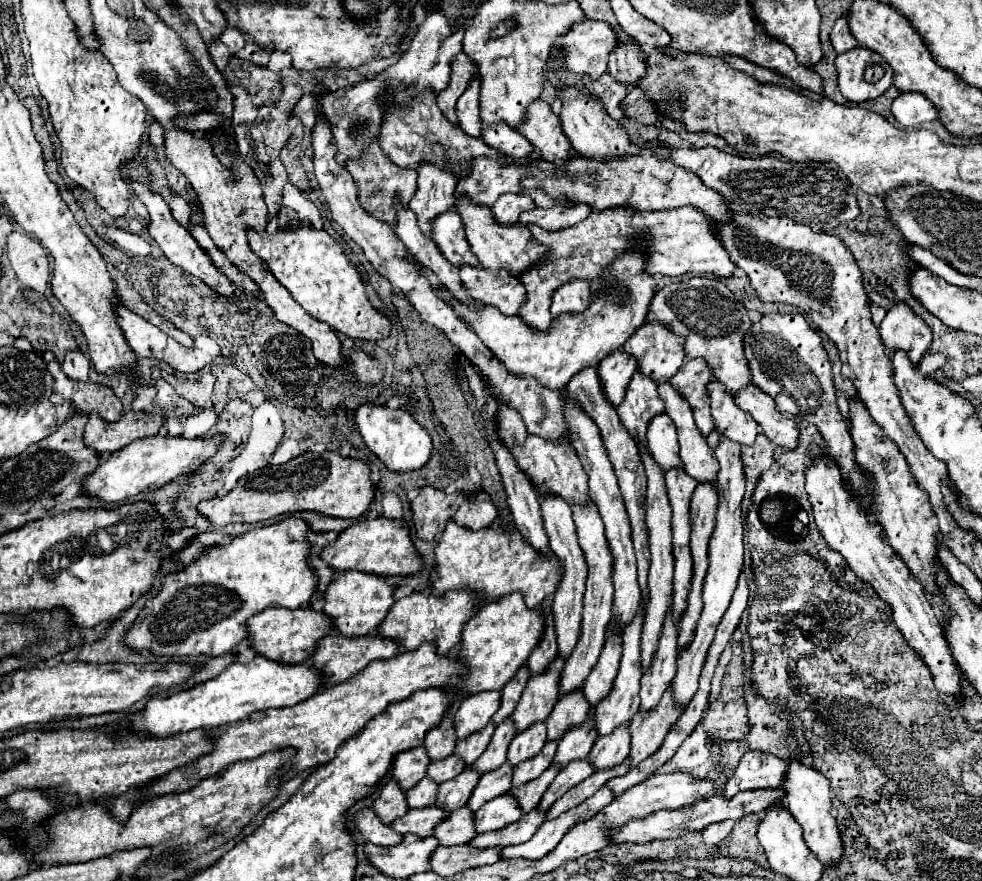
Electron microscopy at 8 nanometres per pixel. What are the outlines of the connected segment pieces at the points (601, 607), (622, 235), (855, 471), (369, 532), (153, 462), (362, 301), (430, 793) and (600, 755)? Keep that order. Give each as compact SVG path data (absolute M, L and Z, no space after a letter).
M587 501L587 507L579 511L579 507L573 509L573 519L577 523L577 535L579 535L579 545L583 549L589 575L587 575L587 591L583 599L583 621L581 621L581 637L575 645L575 651L569 655L563 675L561 675L561 695L571 693L583 685L583 679L591 673L591 667L597 663L601 649L603 649L603 639L607 631L607 623L611 621L611 605L613 605L613 587L611 587L611 551L607 547L605 539L605 527L601 521L601 515L593 503Z
M615 207L611 211L591 211L587 219L577 223L575 227L563 231L543 231L541 227L529 227L533 237L547 245L551 251L547 259L521 275L519 279L527 287L527 303L521 307L519 317L523 323L535 331L549 331L551 327L551 295L561 285L569 283L571 279L587 279L591 283L599 283L607 267L621 257L625 251L633 249L637 243L643 241L643 255L645 255L645 271L649 275L715 275L715 277L731 277L735 271L735 263L731 263L723 245L715 237L715 231L701 211L693 207L681 209L663 209L663 211L627 211L627 207Z
M771 313L761 315L761 319L751 325L751 329L743 337L743 349L753 385L771 395L783 415L799 415L817 425L827 443L827 453L831 453L841 467L845 483L853 493L861 497L863 507L869 511L867 475L863 475L863 471L859 471L859 465L855 463L849 425L841 417L835 403L831 361L823 347L823 337L813 327L809 327L801 313Z
M385 517L353 523L349 529L339 533L339 537L329 543L319 557L335 571L353 569L373 575L413 575L423 567L423 561L409 537L409 525L403 519Z
M215 435L211 439L183 439L183 437L151 437L151 439L137 439L127 447L111 453L107 459L101 459L93 473L85 477L83 491L89 497L103 499L105 503L121 503L133 499L143 491L155 491L165 483L173 481L175 477L183 477L199 469L211 455L217 453L221 437Z
M277 229L273 235L255 235L255 231L249 231L249 247L267 263L273 277L291 293L291 297L317 321L327 323L333 331L351 339L381 341L389 335L391 321L371 307L357 269L347 261L341 245L323 229Z
M421 779L413 789L407 791L407 803L409 807L427 807L433 805L437 799L437 789L439 785L433 779Z
M629 725L617 727L611 735L603 735L595 741L589 753L589 761L595 765L595 769L615 767L629 755L629 749L631 749L629 741L631 741Z

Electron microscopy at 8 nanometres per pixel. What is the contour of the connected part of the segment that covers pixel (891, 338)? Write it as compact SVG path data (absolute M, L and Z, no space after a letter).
M897 303L897 307L889 309L879 325L879 333L889 355L905 351L913 367L921 363L931 347L931 329L905 303Z

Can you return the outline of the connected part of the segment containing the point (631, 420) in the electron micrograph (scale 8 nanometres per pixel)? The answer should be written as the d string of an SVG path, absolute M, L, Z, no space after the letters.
M633 375L625 401L617 407L619 419L627 433L637 441L637 447L647 447L647 425L655 415L665 413L665 403L659 399L657 383L639 375Z

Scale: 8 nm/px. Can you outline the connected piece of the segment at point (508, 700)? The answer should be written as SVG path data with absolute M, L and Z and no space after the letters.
M527 663L523 665L523 667L519 667L519 671L515 673L515 677L503 687L503 697L501 697L501 707L499 707L499 711L493 715L493 721L495 721L495 725L499 725L505 717L509 717L513 711L515 711L515 707L517 707L517 703L519 703L519 699L521 699L521 693L523 693L523 689L525 689L525 685L527 685L527 679L529 679L529 667L527 667Z

